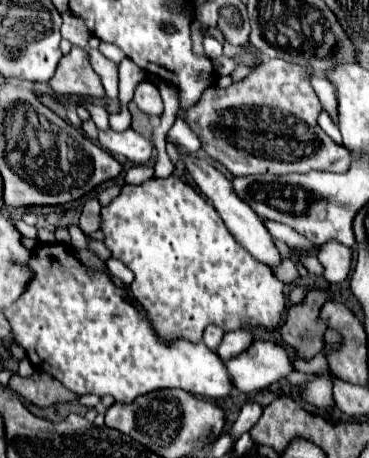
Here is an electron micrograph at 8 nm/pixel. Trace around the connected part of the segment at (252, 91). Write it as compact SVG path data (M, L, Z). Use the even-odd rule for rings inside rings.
M267 60L257 70L253 70L245 80L231 84L229 88L211 86L203 92L197 106L187 112L187 122L193 132L201 138L203 150L217 162L221 162L233 176L251 176L251 174L293 174L293 172L347 172L353 160L353 154L335 144L317 124L321 112L319 98L315 96L309 76L311 68L289 64L283 60Z

